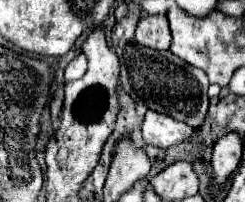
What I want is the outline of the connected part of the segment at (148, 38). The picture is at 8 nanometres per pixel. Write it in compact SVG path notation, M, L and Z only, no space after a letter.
M144 16L136 26L136 42L154 48L154 50L168 50L172 36L166 22L166 16Z

